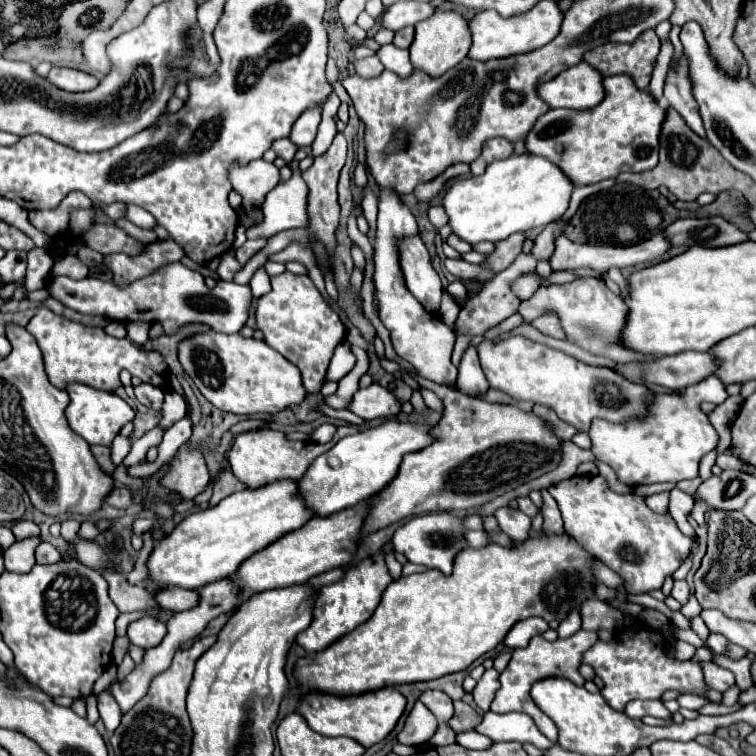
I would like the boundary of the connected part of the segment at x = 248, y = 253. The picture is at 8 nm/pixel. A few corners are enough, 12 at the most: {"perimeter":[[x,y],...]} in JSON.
{"perimeter":[[266,238],[247,239],[235,256],[245,265],[266,246]]}

